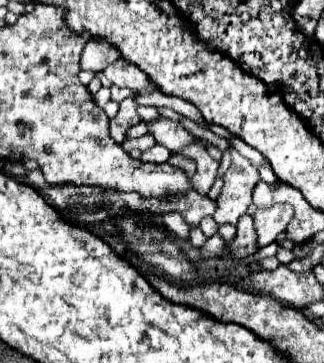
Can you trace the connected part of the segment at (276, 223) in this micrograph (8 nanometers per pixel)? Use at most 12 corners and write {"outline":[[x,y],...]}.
{"outline":[[293,206],[259,208],[255,218],[259,246],[275,242],[293,218]]}

